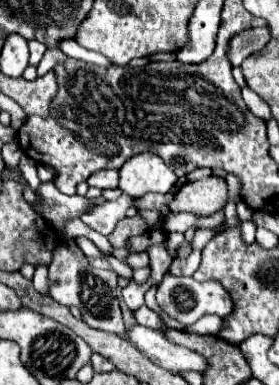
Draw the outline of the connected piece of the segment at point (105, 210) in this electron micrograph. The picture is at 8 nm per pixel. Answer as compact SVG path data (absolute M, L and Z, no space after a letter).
M121 194L115 202L105 202L101 206L91 208L87 214L83 214L83 222L107 236L109 232L113 232L115 224L125 216L127 208L131 208L135 202L137 200L129 198L129 194Z

